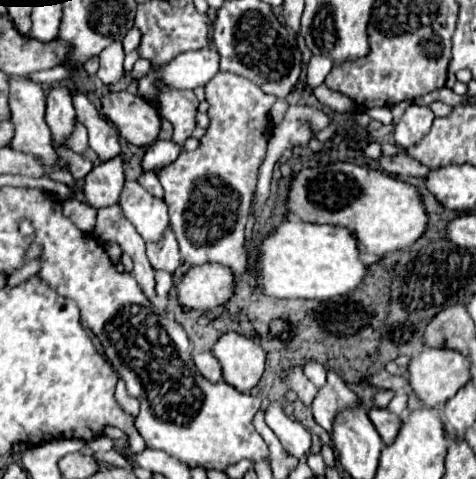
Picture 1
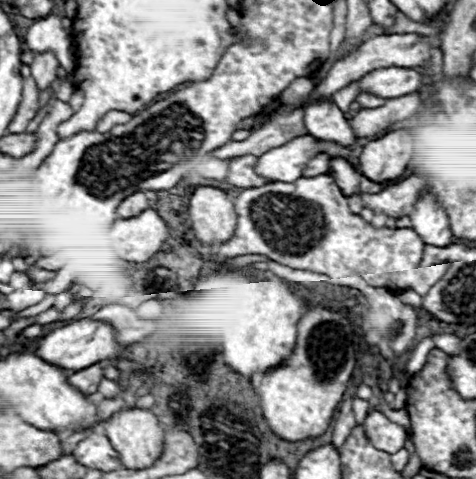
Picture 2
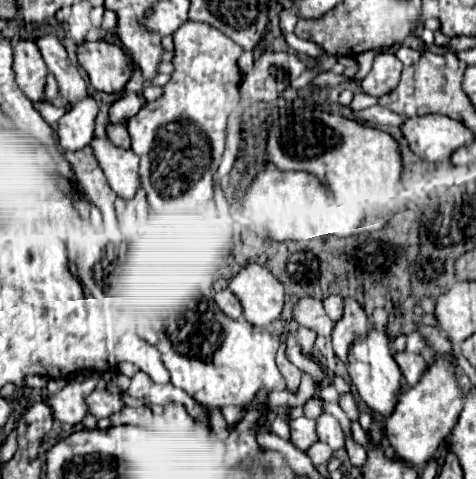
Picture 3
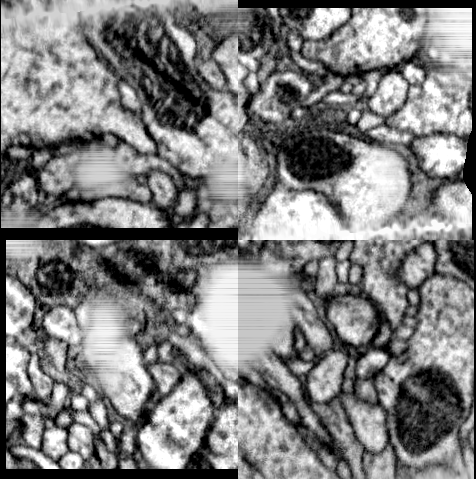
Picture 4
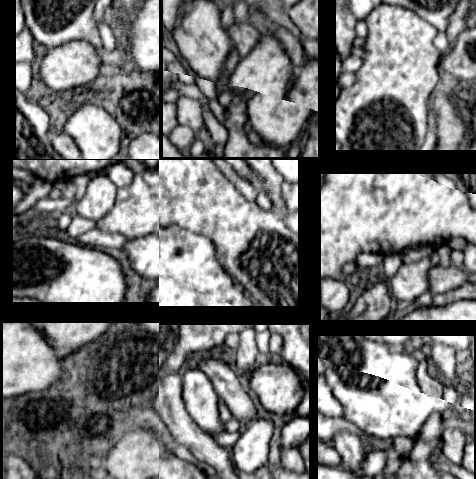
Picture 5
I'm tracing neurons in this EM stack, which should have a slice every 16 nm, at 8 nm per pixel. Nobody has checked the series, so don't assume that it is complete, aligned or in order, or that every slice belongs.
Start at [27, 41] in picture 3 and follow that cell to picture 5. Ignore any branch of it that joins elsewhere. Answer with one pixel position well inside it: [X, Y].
[201, 401]

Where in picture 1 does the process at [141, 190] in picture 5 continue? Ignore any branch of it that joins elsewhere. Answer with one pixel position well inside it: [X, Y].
[463, 137]

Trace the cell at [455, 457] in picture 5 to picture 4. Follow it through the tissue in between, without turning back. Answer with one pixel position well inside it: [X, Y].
[34, 425]

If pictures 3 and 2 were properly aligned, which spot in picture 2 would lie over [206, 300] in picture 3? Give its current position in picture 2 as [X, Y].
[138, 183]

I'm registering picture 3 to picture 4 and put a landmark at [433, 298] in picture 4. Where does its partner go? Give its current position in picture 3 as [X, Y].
[186, 45]

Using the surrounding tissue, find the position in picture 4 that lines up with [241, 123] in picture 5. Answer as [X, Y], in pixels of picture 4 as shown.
[131, 452]

